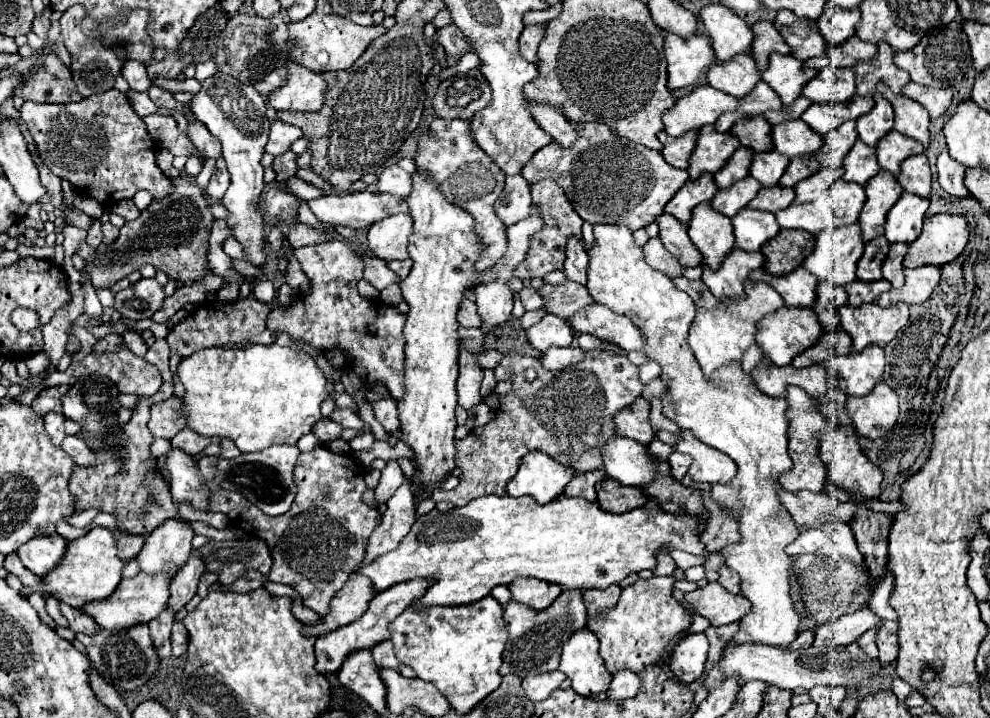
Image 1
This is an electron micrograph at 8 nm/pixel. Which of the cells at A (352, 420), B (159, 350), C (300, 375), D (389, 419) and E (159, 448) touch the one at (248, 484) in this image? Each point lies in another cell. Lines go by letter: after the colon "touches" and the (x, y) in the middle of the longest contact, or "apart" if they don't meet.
A: apart
B: apart
C: touches (269, 446)
D: apart
E: apart

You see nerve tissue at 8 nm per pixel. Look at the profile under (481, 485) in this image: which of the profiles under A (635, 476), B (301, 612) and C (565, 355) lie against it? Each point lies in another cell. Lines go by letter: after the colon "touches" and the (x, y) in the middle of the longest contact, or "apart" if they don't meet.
A: touches (602, 449)
B: apart
C: touches (561, 368)

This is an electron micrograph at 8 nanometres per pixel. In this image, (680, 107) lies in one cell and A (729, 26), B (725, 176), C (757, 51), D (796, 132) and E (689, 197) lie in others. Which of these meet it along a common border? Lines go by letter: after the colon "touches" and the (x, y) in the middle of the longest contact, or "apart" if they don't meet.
A: apart
B: apart
C: apart
D: apart
E: apart

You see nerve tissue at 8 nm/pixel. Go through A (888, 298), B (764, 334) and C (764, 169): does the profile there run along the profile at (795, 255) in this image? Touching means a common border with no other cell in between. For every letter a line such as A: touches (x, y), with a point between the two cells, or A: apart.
A: apart
B: apart
C: apart

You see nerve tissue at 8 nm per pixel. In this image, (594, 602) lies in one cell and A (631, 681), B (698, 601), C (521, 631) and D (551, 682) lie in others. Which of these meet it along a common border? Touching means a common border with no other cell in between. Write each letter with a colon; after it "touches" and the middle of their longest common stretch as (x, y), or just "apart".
A: apart
B: apart
C: touches (584, 603)
D: apart

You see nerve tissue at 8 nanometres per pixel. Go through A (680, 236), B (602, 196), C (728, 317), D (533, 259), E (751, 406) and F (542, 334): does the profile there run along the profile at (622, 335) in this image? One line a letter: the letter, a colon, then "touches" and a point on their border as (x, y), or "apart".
A: apart
B: apart
C: apart
D: apart
E: touches (628, 318)
F: touches (569, 325)

